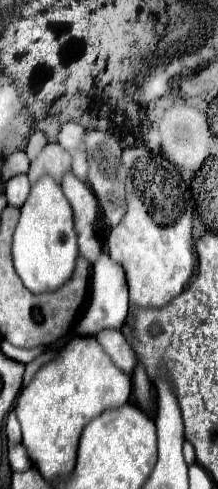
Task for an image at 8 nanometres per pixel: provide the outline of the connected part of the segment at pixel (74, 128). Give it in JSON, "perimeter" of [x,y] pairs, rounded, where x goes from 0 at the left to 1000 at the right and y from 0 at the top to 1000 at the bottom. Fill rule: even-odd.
{"perimeter":[[[303,252],[284,256],[284,268],[266,276],[266,292],[303,305],[303,301],[385,301],[385,284],[376,276],[394,272],[394,264],[358,252]]]}

